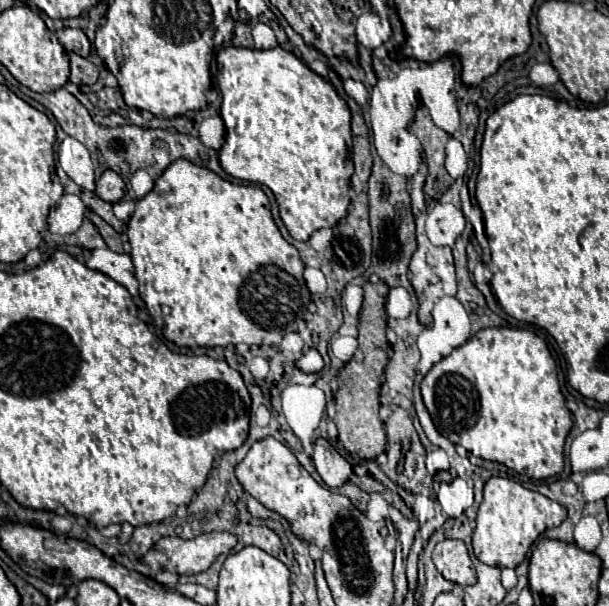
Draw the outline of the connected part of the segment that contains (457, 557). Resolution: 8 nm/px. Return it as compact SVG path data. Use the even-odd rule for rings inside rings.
M462 540L438 542L432 552L432 560L446 580L460 586L476 584L476 570Z

